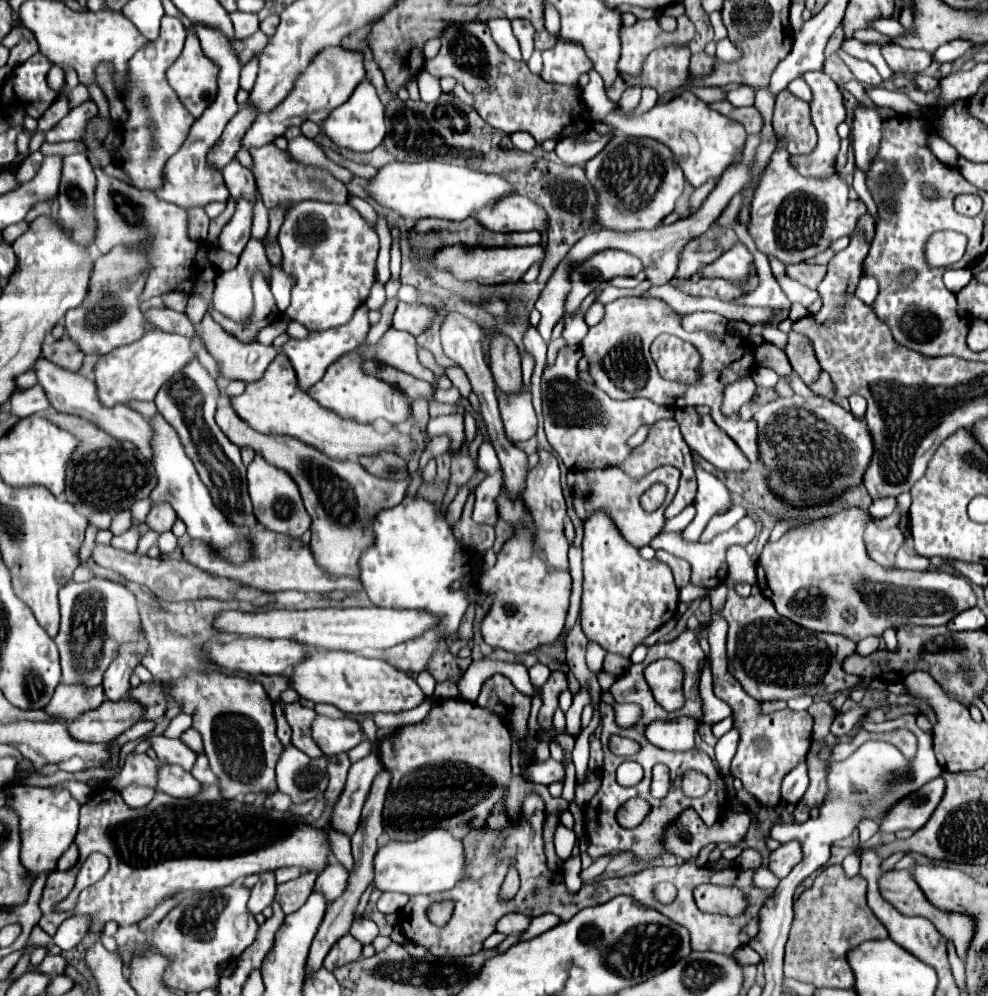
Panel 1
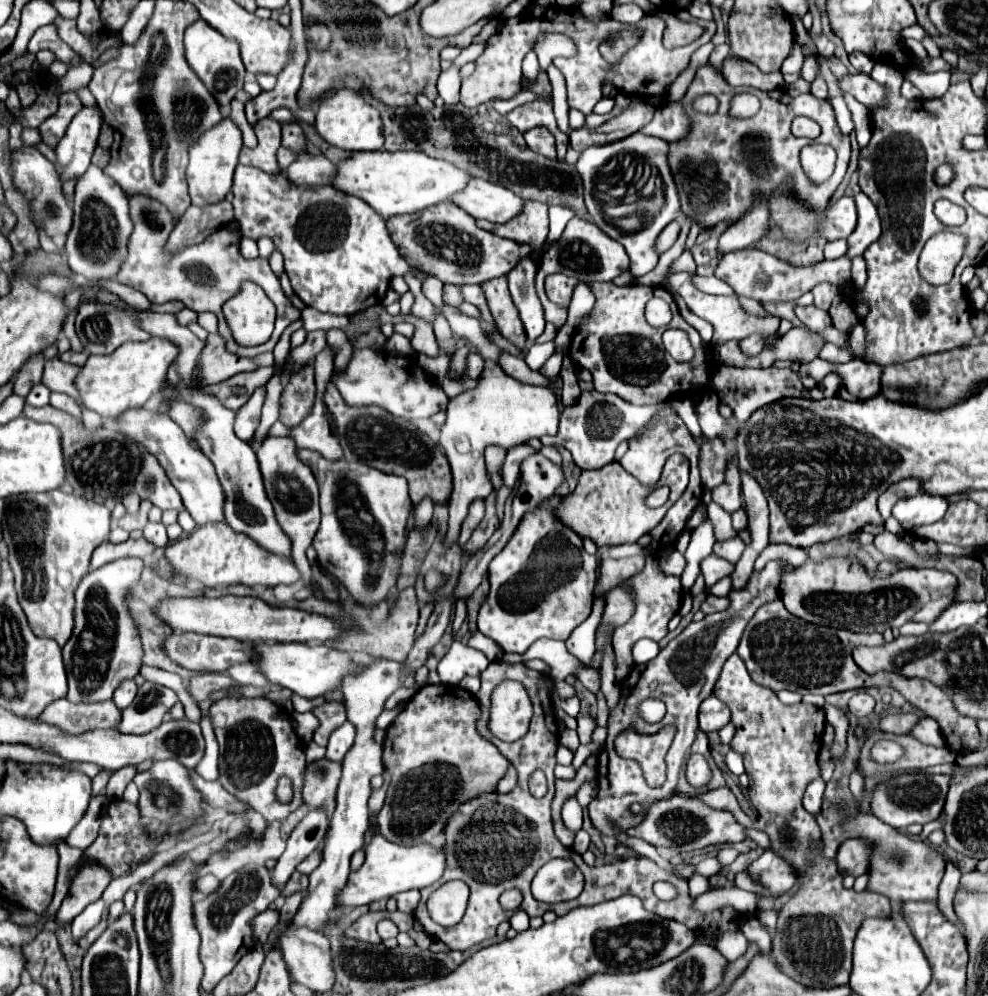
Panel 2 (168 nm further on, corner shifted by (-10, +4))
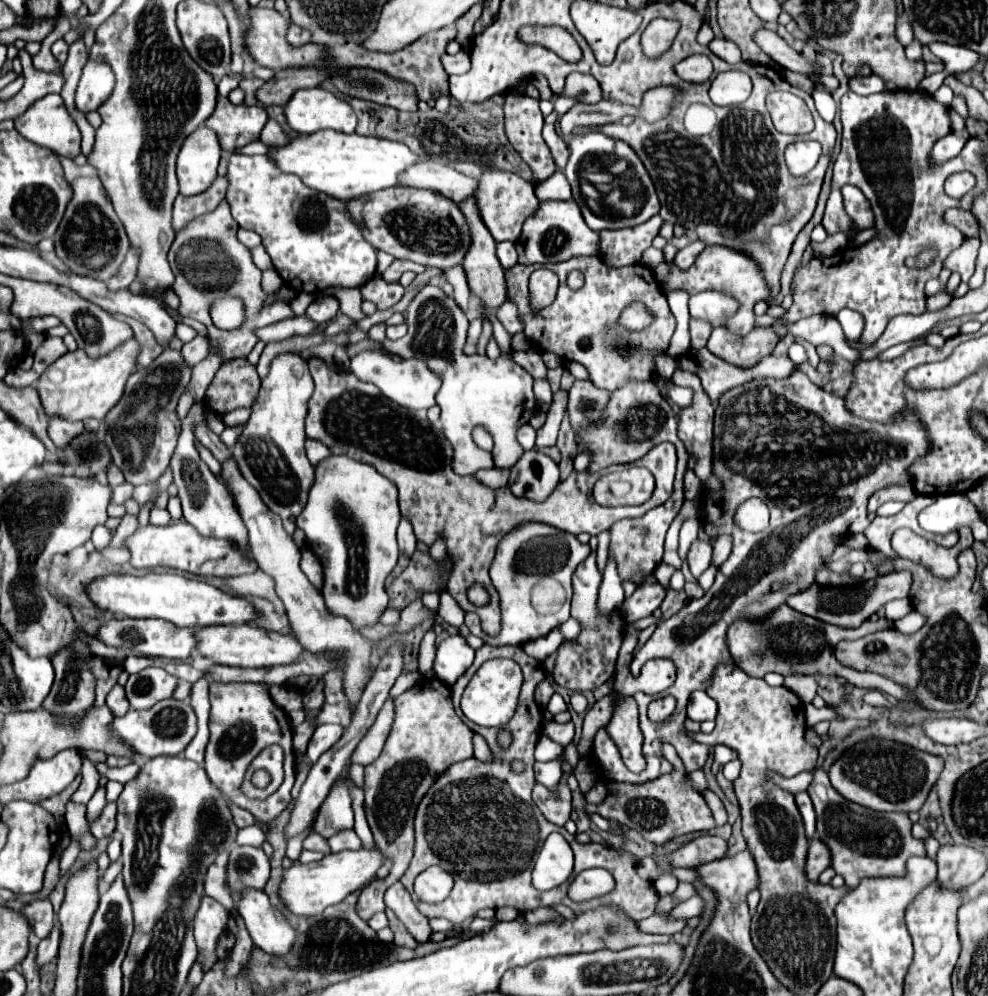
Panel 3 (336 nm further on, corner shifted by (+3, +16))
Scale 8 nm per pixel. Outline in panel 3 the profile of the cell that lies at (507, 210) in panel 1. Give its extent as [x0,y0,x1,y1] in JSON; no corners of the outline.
[399,160,479,204]

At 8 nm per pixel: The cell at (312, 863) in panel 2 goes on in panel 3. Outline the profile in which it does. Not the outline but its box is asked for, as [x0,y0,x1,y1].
[303,832,329,852]

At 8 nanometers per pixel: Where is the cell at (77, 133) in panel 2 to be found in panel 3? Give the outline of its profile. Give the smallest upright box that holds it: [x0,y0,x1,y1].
[75,60,115,114]

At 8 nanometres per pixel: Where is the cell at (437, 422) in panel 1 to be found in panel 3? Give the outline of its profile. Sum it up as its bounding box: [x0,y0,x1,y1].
[383,286,537,476]

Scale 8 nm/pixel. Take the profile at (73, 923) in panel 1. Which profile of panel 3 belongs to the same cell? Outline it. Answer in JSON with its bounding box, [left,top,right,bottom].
[37,924,61,968]

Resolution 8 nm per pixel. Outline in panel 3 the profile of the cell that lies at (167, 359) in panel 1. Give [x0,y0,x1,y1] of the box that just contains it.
[37,338,141,420]

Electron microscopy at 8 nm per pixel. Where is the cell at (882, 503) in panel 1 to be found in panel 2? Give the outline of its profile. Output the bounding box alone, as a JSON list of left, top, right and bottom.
[892,494,948,530]

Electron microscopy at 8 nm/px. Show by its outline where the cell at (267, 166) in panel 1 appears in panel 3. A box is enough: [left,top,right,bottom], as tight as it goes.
[205,98,267,152]

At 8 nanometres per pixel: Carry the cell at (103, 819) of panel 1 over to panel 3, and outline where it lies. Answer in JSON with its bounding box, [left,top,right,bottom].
[91,802,117,840]

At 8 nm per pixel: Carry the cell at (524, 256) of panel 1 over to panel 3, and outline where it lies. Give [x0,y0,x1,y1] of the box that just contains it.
[349,186,471,268]

